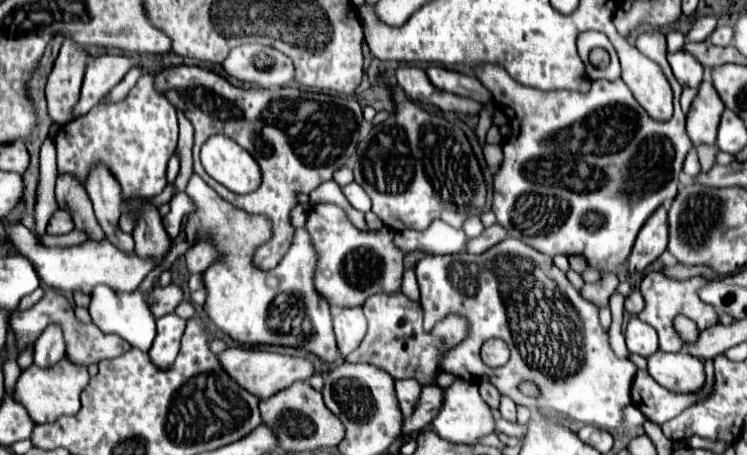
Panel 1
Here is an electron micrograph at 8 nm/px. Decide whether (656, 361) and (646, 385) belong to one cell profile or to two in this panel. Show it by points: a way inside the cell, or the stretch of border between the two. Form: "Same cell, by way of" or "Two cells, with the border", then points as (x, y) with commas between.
Two cells, with the border (647, 369), (648, 374), (660, 386), (664, 386), (664, 388), (672, 392), (692, 393), (697, 392), (705, 382), (703, 359)

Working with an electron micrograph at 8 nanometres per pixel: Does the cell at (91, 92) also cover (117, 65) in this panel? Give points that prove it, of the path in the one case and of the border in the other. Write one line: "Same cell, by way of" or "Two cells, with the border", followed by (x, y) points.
Same cell, by way of (108, 82)

